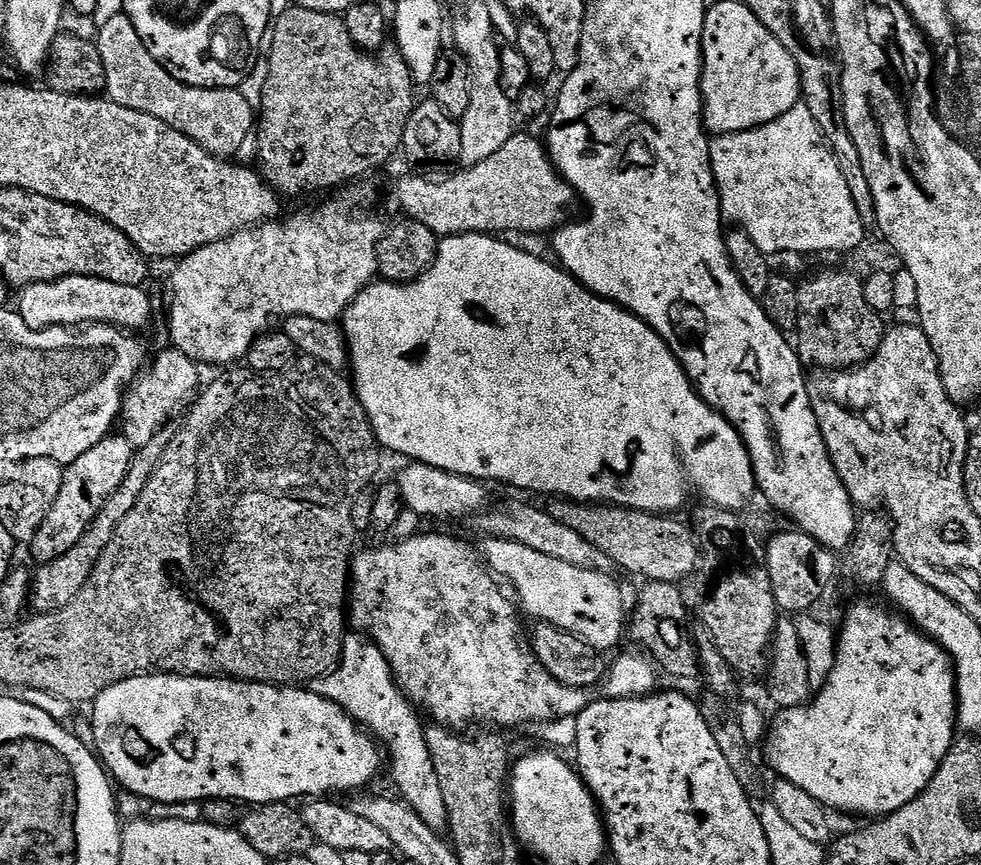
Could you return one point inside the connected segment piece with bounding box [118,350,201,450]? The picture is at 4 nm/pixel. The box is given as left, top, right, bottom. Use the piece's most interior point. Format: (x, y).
(151, 398)

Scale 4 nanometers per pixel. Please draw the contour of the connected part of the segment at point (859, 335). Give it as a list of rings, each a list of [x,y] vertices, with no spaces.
[[[820,272],[797,287],[794,332],[800,335],[800,341],[795,341],[794,347],[801,364],[812,370],[840,370],[845,366],[859,366],[880,351],[886,324],[880,321],[883,320],[881,313],[875,312],[866,302],[864,283],[861,277],[851,276],[848,272]]]

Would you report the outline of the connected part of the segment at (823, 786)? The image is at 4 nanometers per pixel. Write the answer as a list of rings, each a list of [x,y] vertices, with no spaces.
[[[856,604],[844,616],[844,625],[840,628],[840,641],[834,644],[834,659],[831,661],[828,675],[824,683],[819,685],[818,691],[809,699],[807,704],[798,708],[786,708],[777,711],[776,721],[771,721],[767,729],[766,739],[762,749],[768,755],[768,764],[781,780],[789,780],[794,786],[806,790],[806,794],[813,796],[825,809],[837,808],[840,812],[857,812],[864,818],[879,818],[889,816],[906,806],[914,798],[924,793],[924,787],[934,778],[934,774],[943,758],[954,743],[952,726],[958,720],[956,710],[956,674],[954,665],[947,652],[930,636],[924,635],[915,624],[909,622],[899,611],[887,612],[876,604]]]

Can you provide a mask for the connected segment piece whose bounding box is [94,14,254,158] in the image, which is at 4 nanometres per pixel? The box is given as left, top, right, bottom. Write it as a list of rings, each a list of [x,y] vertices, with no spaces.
[[[126,15],[115,16],[110,18],[110,22],[99,25],[98,31],[100,33],[94,37],[94,43],[96,45],[96,52],[100,56],[100,61],[104,67],[104,88],[106,89],[107,99],[112,100],[118,106],[126,106],[130,110],[138,110],[139,112],[145,112],[150,114],[154,118],[158,118],[162,122],[166,122],[171,128],[176,128],[181,132],[183,136],[189,136],[195,144],[201,144],[201,146],[209,152],[211,156],[218,156],[221,158],[235,157],[235,152],[243,146],[244,143],[249,143],[250,137],[254,132],[254,108],[248,105],[248,100],[243,96],[243,91],[234,88],[195,88],[189,84],[184,84],[180,80],[177,80],[175,75],[165,65],[161,64],[159,60],[156,60],[148,49],[148,45],[145,44],[144,39],[138,34],[138,30],[134,30],[134,22],[130,22],[130,18]]]

